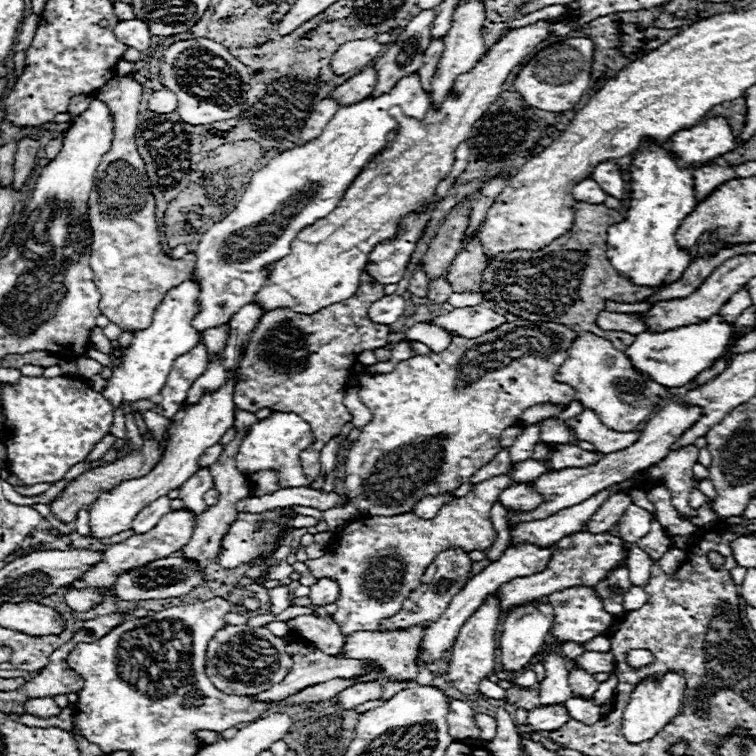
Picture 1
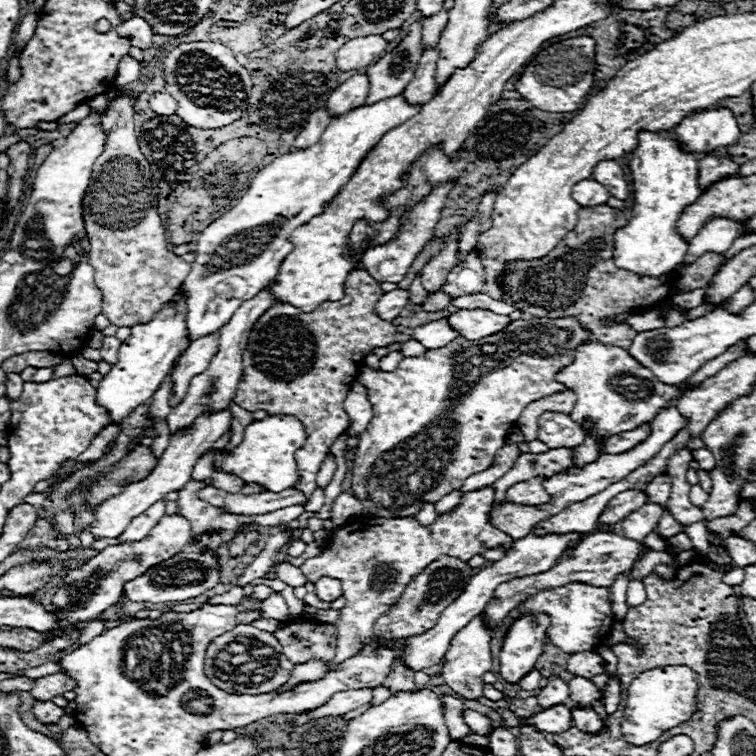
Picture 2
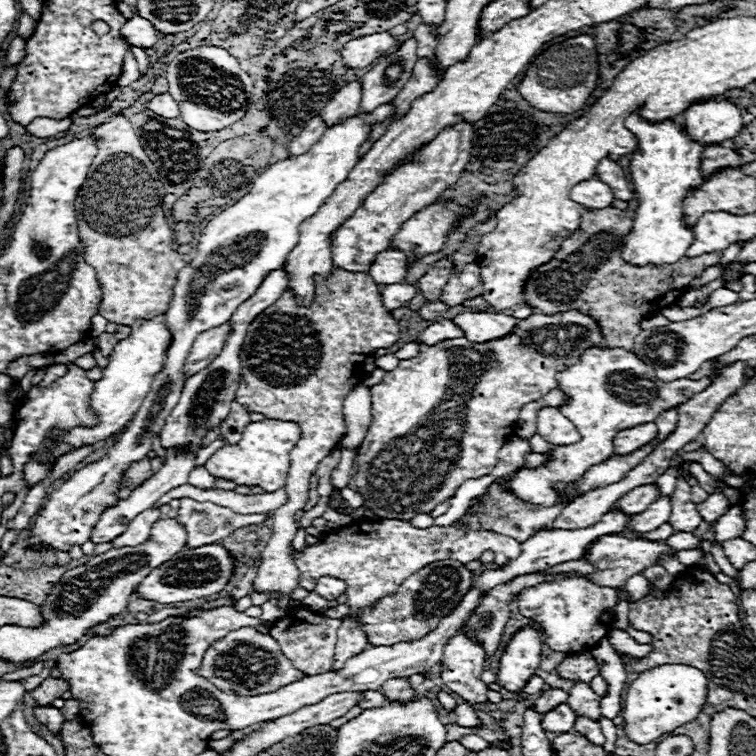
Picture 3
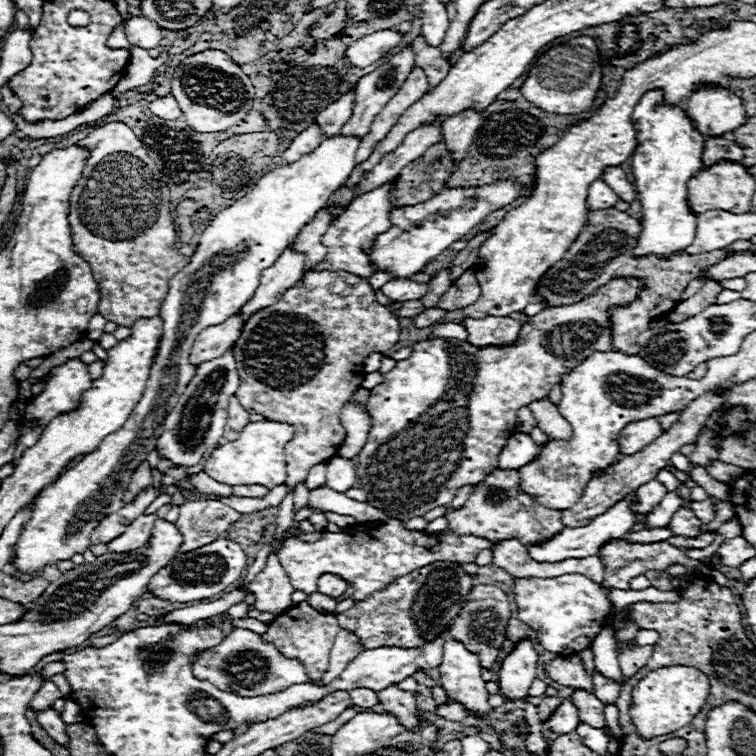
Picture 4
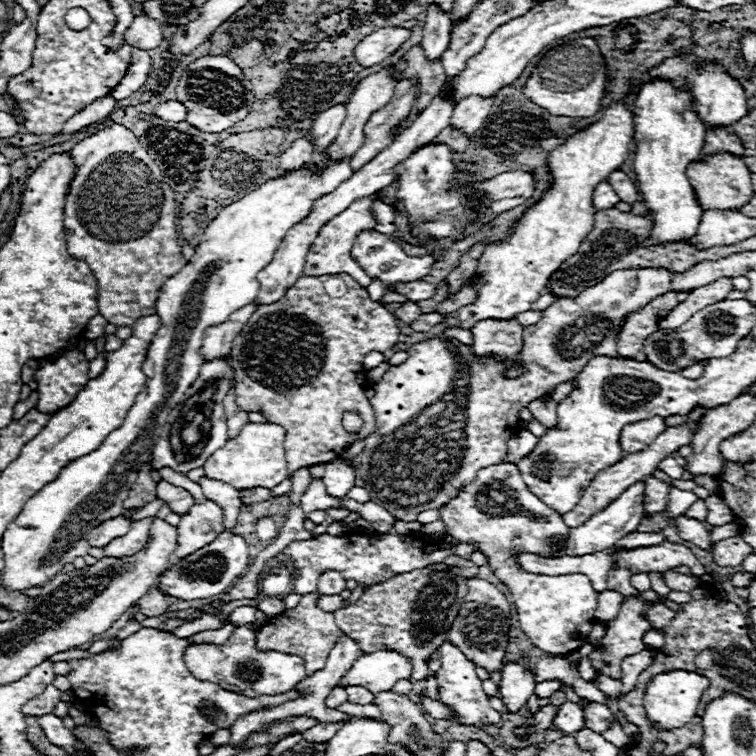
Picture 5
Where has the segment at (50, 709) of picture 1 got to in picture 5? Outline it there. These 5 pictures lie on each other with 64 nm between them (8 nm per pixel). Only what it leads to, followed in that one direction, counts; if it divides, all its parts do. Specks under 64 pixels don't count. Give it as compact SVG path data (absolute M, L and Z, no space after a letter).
M44 714L42 718L38 718L38 724L42 726L46 738L54 744L54 746L60 746L60 748L70 748L76 738L72 736L72 732L62 724L62 718L54 716L54 714Z

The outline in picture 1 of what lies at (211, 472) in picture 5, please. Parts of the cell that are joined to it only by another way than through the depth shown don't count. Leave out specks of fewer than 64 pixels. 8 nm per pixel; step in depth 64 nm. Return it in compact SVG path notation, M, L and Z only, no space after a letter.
M272 412L268 418L254 424L248 436L242 440L240 450L236 454L236 468L258 472L258 470L276 470L280 488L294 486L310 486L312 480L304 474L300 454L314 444L314 434L310 426L292 412Z

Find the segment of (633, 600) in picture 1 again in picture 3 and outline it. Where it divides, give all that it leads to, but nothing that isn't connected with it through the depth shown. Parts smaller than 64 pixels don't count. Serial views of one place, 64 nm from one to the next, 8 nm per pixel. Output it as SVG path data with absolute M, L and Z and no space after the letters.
M636 574L636 576L632 576L632 578L626 582L624 590L630 594L630 602L632 602L632 600L640 600L642 596L646 596L648 586L650 586L648 580L646 580L642 574Z

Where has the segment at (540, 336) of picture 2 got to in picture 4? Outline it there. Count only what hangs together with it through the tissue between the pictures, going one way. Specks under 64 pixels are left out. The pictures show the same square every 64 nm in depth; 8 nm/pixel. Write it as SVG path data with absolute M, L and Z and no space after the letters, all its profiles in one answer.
M612 280L608 286L600 288L598 292L594 292L592 296L588 296L586 300L578 302L578 304L570 304L570 306L556 306L556 308L546 308L540 314L532 316L528 322L522 324L518 342L514 346L472 346L470 342L464 340L456 340L456 338L436 338L436 340L422 340L416 342L412 348L412 356L408 360L400 360L396 364L394 370L390 370L388 374L384 374L384 382L374 386L370 390L370 400L368 400L368 410L372 416L372 428L368 432L368 440L364 444L364 448L360 450L356 462L356 476L358 476L358 486L366 492L368 502L372 506L376 506L378 510L382 510L384 514L388 514L390 518L398 518L402 522L414 518L414 516L422 516L428 510L436 508L436 506L448 506L450 500L456 496L458 488L462 488L464 484L478 484L486 478L486 474L490 474L494 468L498 468L498 454L502 452L502 448L506 446L508 438L516 432L516 416L518 410L530 402L542 400L548 396L548 392L560 382L562 374L568 374L576 364L580 364L584 358L588 358L592 352L608 352L612 350L612 336L610 336L610 324L608 324L608 306L612 304L628 304L638 296L638 284L636 280Z

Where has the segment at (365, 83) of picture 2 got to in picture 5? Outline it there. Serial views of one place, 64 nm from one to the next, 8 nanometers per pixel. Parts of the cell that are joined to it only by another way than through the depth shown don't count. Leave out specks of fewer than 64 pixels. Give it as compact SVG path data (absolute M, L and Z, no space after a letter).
M346 104L332 106L330 110L324 110L322 114L318 114L318 118L314 120L312 130L310 130L310 134L314 138L316 152L322 152L336 140L344 118L346 118Z

